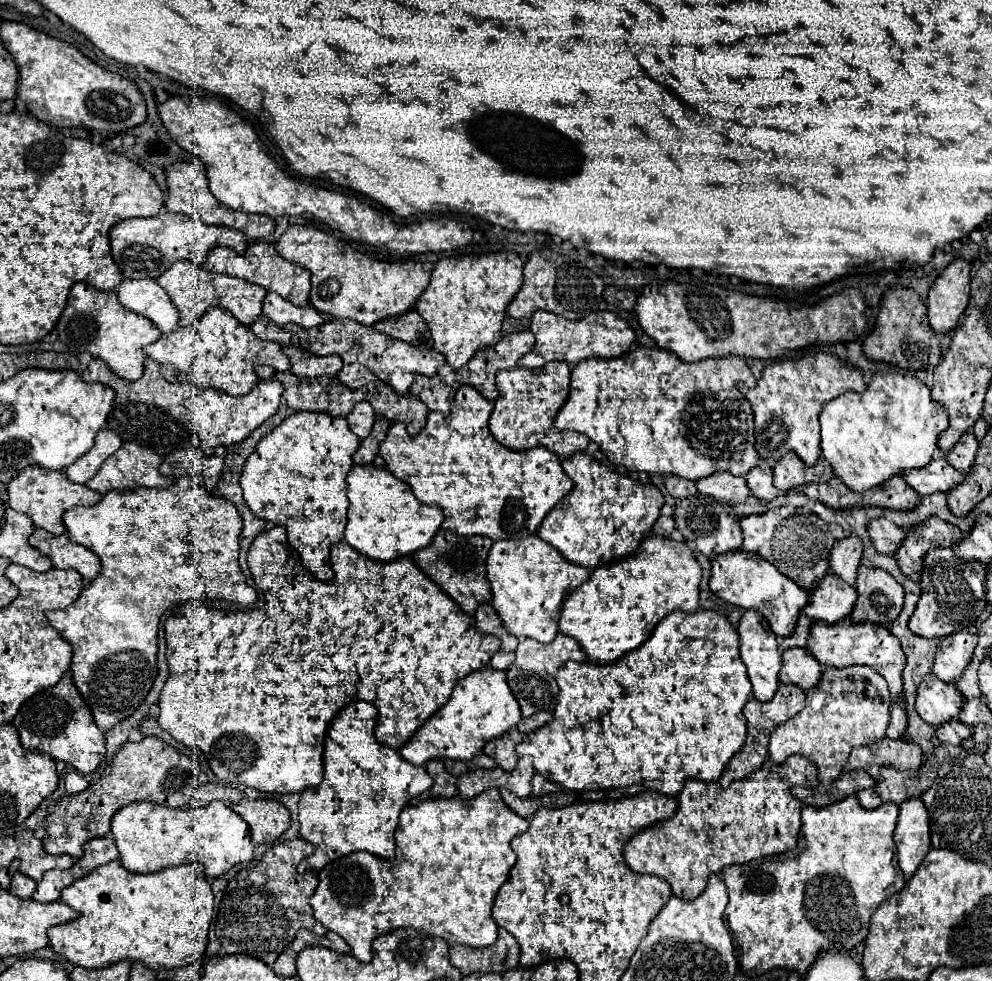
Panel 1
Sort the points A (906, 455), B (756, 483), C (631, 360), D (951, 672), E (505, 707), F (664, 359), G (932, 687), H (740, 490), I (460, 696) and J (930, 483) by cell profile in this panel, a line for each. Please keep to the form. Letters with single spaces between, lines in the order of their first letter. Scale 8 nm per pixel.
A
B
C F
D
E I
G
H
J

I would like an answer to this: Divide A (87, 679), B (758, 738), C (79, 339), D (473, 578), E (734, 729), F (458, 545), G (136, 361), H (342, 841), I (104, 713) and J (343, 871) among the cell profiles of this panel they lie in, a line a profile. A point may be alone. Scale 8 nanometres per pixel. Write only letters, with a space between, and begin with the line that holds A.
A I
B
C G
D F
E
H
J

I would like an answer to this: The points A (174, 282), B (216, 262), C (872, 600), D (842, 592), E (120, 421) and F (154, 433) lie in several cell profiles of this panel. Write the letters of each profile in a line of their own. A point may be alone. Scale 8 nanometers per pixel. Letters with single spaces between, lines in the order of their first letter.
A
B
C
D
E F

